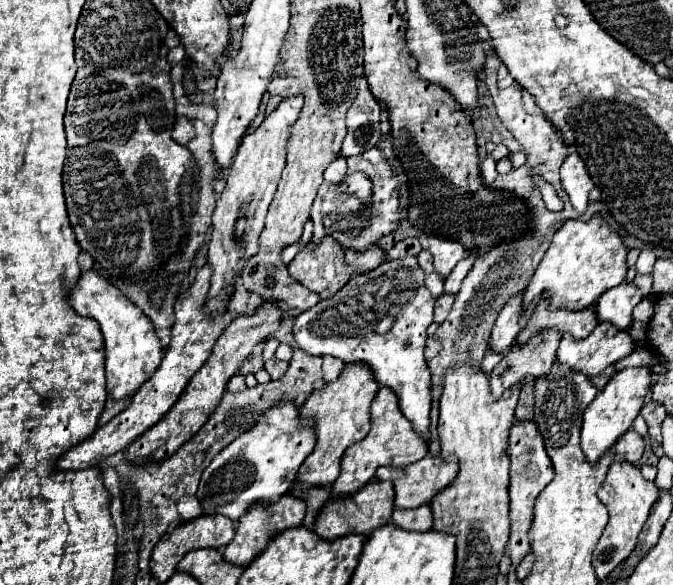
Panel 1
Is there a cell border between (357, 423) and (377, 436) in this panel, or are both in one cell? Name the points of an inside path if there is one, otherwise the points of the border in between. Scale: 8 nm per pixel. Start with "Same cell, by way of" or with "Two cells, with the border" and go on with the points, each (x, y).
Two cells, with the border (329, 488), (340, 476), (341, 460), (346, 449), (364, 439), (370, 430), (370, 407), (379, 386)

